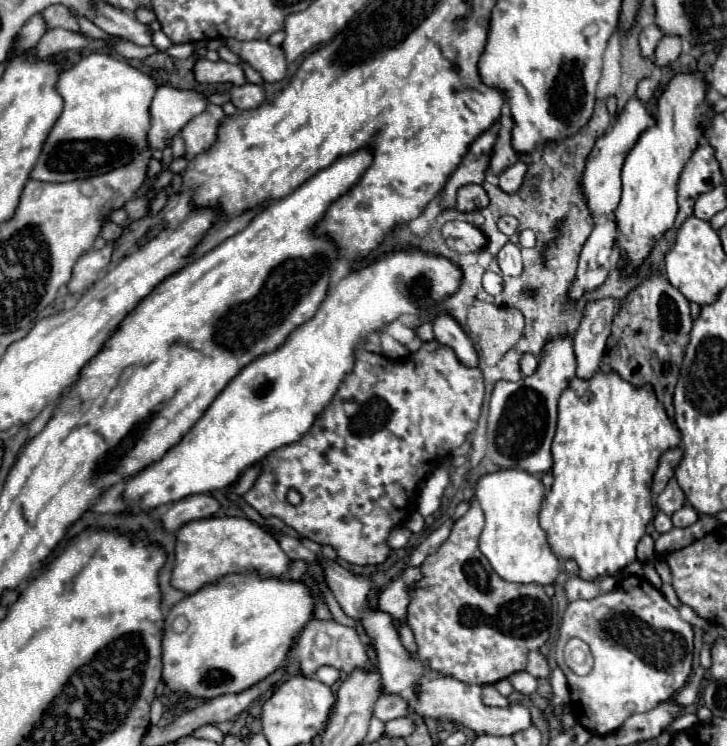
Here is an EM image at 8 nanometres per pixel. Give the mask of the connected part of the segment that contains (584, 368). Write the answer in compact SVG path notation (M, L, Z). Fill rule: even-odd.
M614 298L586 302L584 318L580 320L580 328L574 334L578 378L588 380L600 368L600 358L604 354L606 340L610 336L610 326L612 326L616 308L618 308L618 302Z

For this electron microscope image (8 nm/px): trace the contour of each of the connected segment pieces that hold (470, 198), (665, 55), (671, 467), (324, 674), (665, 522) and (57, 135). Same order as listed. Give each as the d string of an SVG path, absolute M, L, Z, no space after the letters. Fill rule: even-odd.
M466 184L458 190L456 196L456 208L460 212L472 212L482 210L488 206L488 194L480 184Z
M664 34L656 48L656 56L654 56L656 66L662 68L662 66L674 62L678 56L680 56L680 38L674 34Z
M680 446L678 448L672 448L672 450L666 450L662 454L662 458L658 460L654 482L652 482L652 492L654 494L660 494L666 488L668 480L674 476L674 470L676 470L680 458L682 458L682 448Z
M322 666L320 668L320 682L324 682L326 686L332 686L336 680L340 678L340 672L332 666Z
M658 512L656 518L654 518L654 528L656 528L660 534L664 534L664 532L670 532L670 530L674 528L674 524L672 524L672 520L670 520L666 514Z
M90 52L70 70L60 74L56 88L64 98L64 112L48 134L30 178L42 182L90 178L92 168L94 176L106 174L130 164L142 150L148 150L146 134L150 130L150 102L158 88L152 76L140 72L124 58Z

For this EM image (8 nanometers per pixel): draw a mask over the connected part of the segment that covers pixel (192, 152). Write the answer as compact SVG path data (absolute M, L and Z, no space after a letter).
M208 104L206 110L198 116L194 116L182 130L180 136L186 144L186 160L190 162L192 158L196 158L198 154L210 150L210 146L216 142L216 132L218 126L224 120L224 112L220 106L216 104Z

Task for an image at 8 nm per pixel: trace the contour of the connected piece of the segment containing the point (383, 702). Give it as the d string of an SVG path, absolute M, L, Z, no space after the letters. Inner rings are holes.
M382 692L382 696L376 702L374 716L385 723L394 718L404 718L408 716L408 702L404 698L398 698L398 694Z

